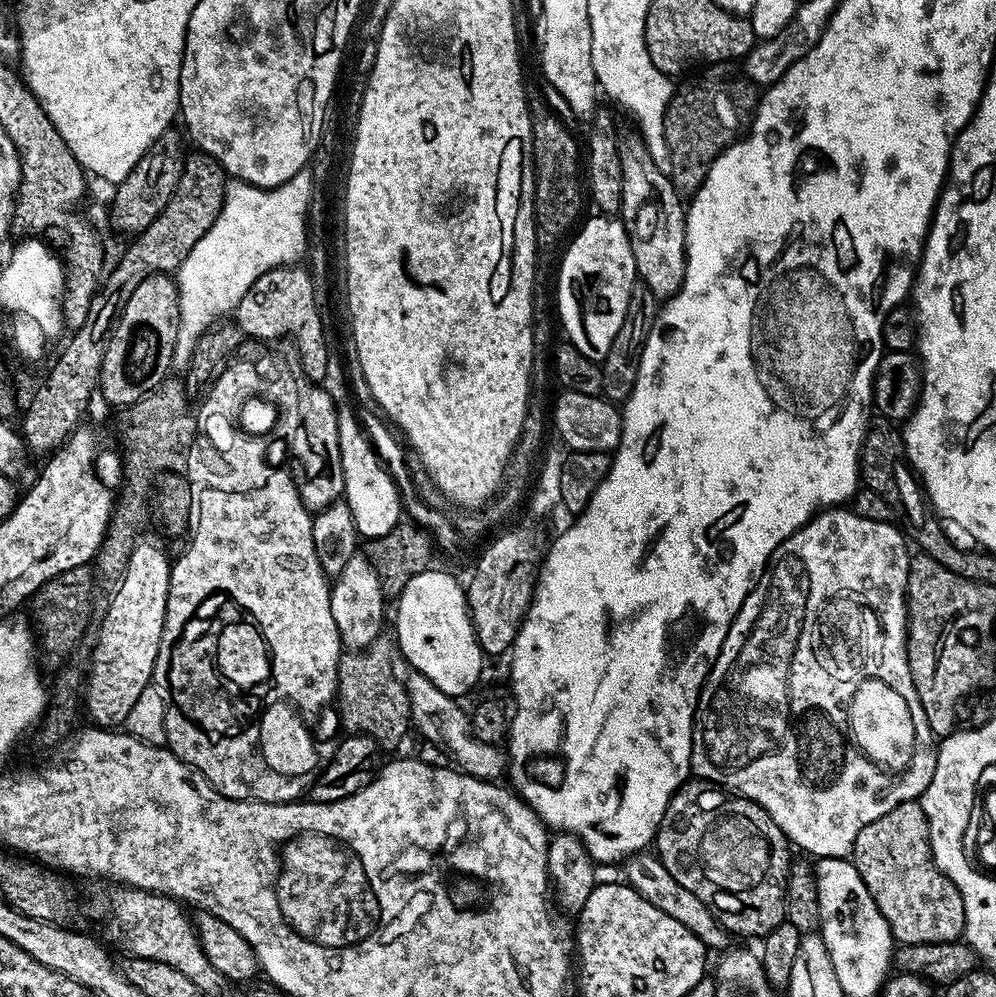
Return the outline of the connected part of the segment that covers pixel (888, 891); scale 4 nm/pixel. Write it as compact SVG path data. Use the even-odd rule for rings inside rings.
M907 800L894 806L894 810L882 814L882 818L870 822L870 826L862 826L862 831L852 847L850 859L858 870L862 882L870 890L870 898L874 898L882 918L886 918L892 931L893 941L900 944L934 944L960 940L963 937L962 896L958 894L954 882L942 875L932 860L928 823L920 803Z

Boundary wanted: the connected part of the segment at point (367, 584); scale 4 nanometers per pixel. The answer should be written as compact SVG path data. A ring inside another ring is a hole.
M357 554L346 562L346 566L340 571L330 584L332 593L330 594L330 614L334 614L334 626L338 626L341 645L347 651L359 652L368 648L376 640L376 637L385 631L384 629L384 603L386 597L382 586L378 582L378 574L374 566L370 566L367 555Z

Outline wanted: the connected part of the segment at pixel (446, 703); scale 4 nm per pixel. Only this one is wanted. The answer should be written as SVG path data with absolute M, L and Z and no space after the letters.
M401 656L393 657L391 662L394 676L404 682L407 690L408 705L411 708L410 722L414 732L418 732L426 741L432 744L444 745L456 760L455 765L468 776L480 780L497 781L507 771L507 757L497 746L480 743L472 736L471 715L467 709L460 708L453 697L446 695L421 672L413 669L411 664Z

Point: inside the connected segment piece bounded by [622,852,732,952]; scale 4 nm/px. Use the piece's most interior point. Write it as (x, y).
(648, 876)

